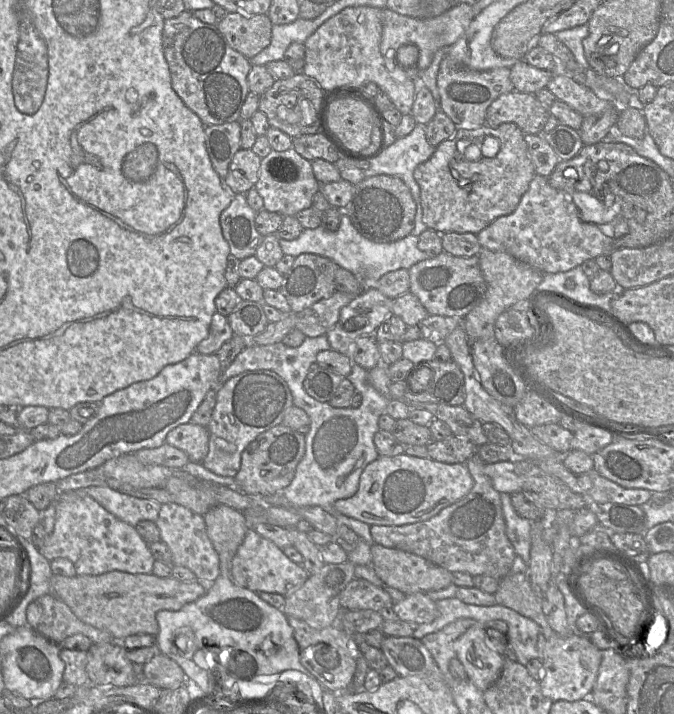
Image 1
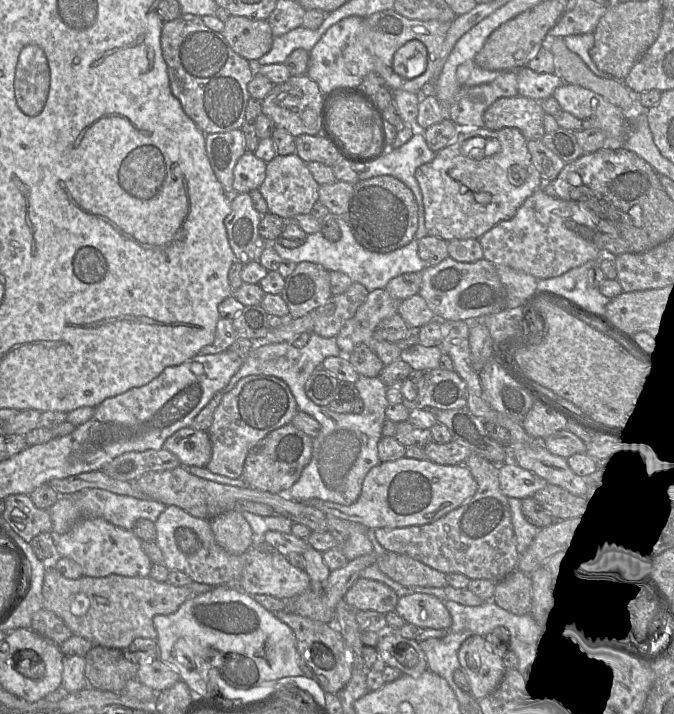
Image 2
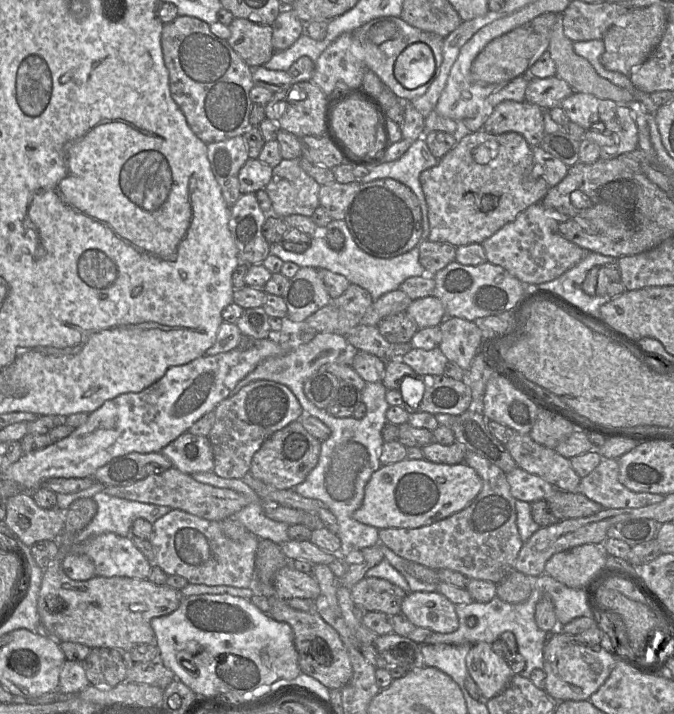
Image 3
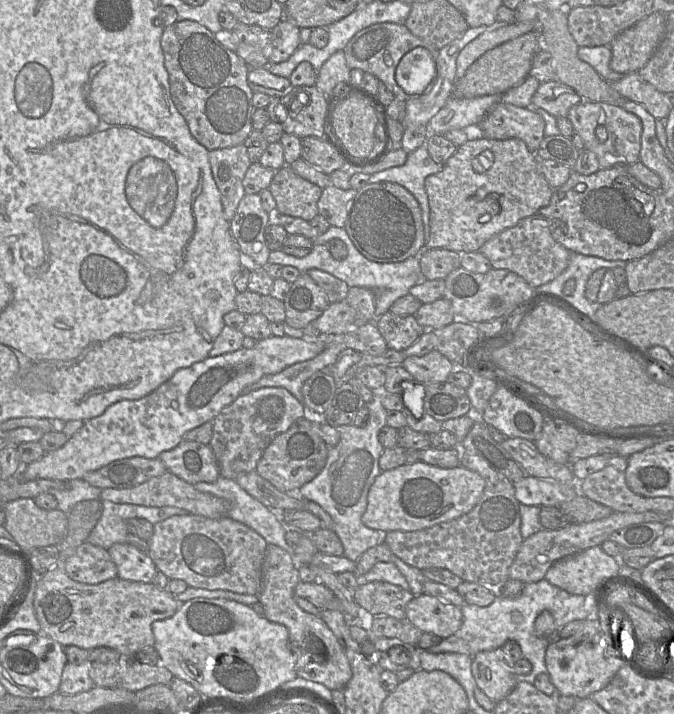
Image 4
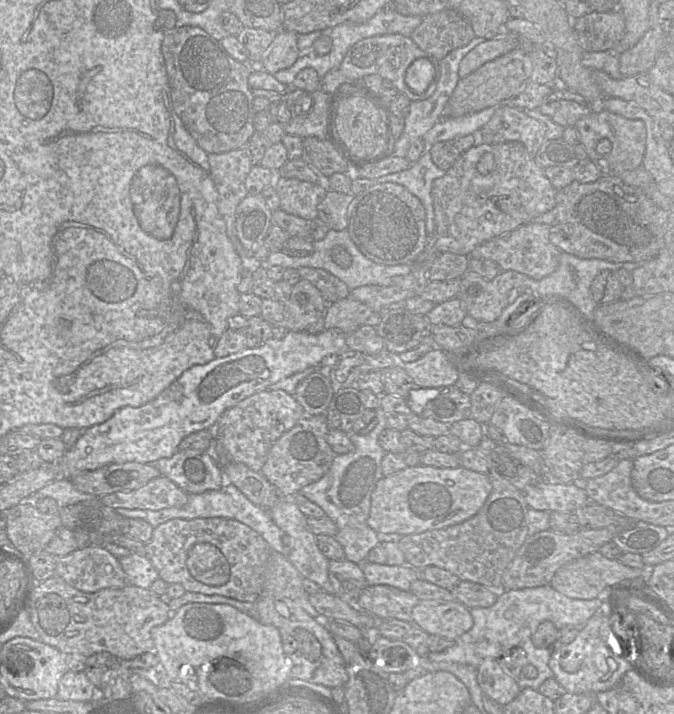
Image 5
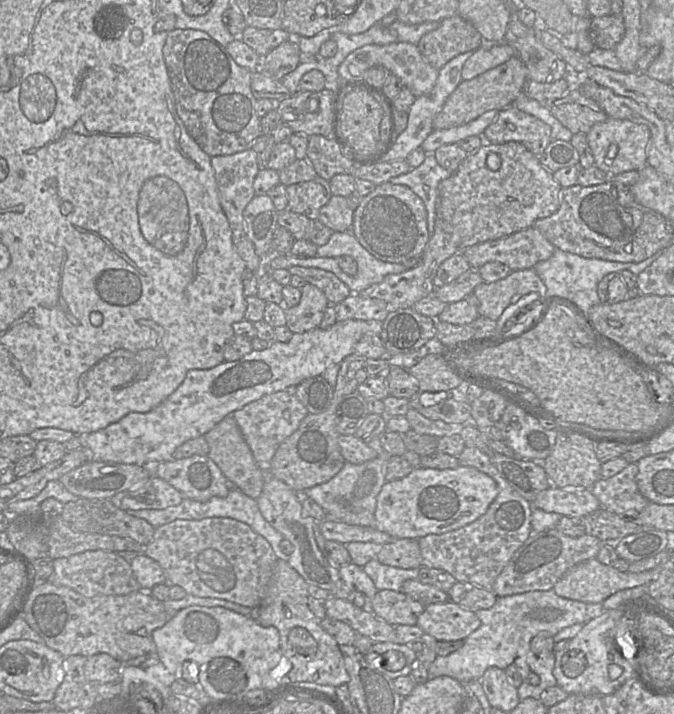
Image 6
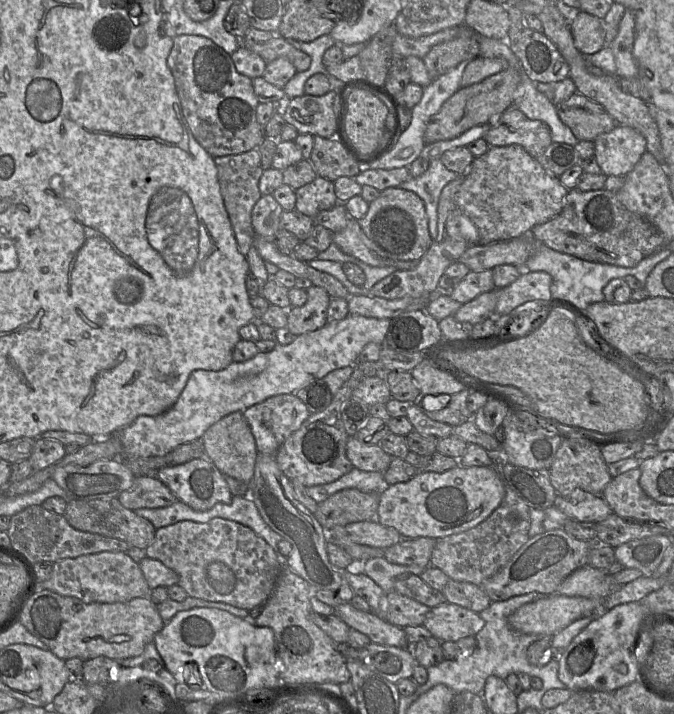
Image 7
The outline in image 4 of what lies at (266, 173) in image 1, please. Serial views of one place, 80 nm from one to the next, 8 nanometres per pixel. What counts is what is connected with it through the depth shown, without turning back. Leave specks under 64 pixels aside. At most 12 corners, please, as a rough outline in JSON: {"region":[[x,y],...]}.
{"region":[[286,164],[269,191],[280,214],[311,221],[322,188]]}

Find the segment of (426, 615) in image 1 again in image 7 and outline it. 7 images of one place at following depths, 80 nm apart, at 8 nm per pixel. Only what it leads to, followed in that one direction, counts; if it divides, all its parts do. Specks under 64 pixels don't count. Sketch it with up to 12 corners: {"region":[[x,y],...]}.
{"region":[[444,602],[423,626],[442,642],[475,636],[477,612]]}

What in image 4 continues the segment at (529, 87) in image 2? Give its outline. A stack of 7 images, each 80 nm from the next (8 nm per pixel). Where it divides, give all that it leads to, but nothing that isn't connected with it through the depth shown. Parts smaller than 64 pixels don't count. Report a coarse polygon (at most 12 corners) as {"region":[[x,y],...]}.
{"region":[[557,79],[541,83],[532,107],[568,117],[584,99]]}

